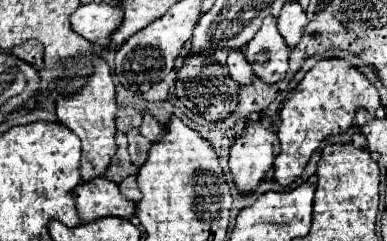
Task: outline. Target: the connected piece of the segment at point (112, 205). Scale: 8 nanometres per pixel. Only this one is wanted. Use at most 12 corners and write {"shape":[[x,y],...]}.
{"shape":[[94,177],[72,191],[80,223],[128,219],[134,203],[118,185]]}

